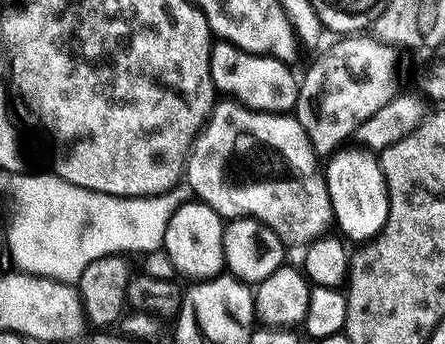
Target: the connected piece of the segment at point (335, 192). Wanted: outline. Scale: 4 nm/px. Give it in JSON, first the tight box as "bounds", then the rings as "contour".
{"bounds":[325,146,390,242],"contour":[[[350,146],[334,152],[325,161],[326,185],[332,202],[334,224],[337,231],[347,241],[365,242],[373,240],[378,235],[378,231],[382,229],[388,218],[390,209],[388,190],[386,189],[386,179],[382,173],[381,159],[365,147],[348,147]]]}

